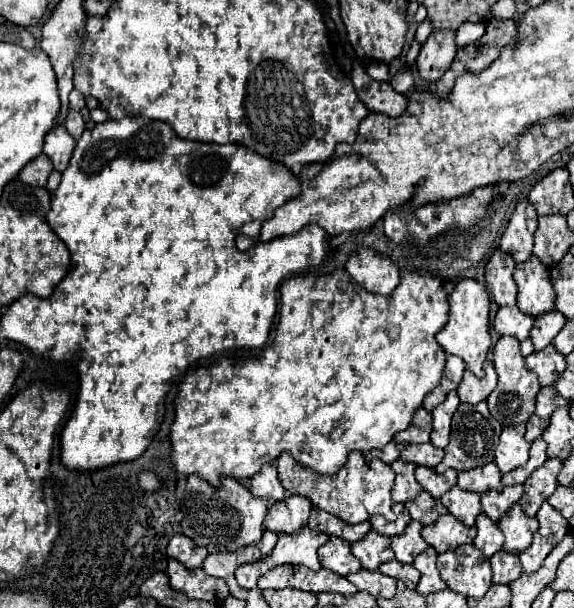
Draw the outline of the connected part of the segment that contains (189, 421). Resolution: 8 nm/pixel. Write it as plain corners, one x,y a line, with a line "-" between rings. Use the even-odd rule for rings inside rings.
337,270
331,276
293,276
281,284
281,314
279,314
279,324
275,330
275,338
269,346
265,346
257,354
249,354
247,358
227,358
221,356
217,362
209,366
201,366
193,374
189,374
181,384
179,392
175,396
175,420
171,424
171,464
173,470
179,476
191,476
197,474
205,482
209,482
213,488
221,486
221,476
229,476
235,480
251,478
261,470
265,462
277,460
283,452
291,452
291,456
305,466
307,470
321,474
321,476
333,476
345,462
347,456
357,450
357,452
369,452
375,448
385,446
395,432
405,430
413,416
415,410
421,408
425,396
437,386
443,374
445,366
445,352
435,340
435,334
443,328
449,316
449,302
447,294
441,288
441,280
431,276
431,274
417,274
405,270
401,274
401,284
395,288
391,296
381,296
381,294
371,294
363,290
345,270

